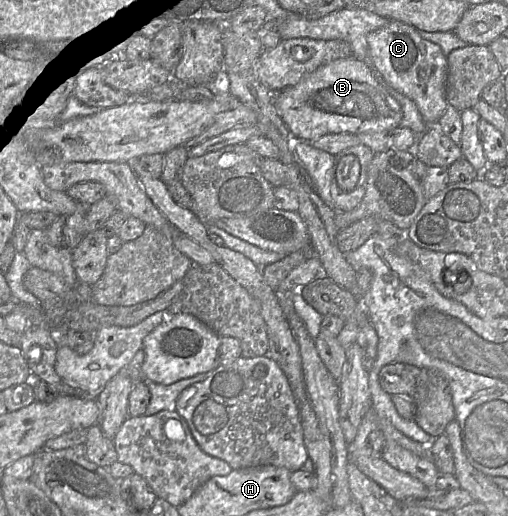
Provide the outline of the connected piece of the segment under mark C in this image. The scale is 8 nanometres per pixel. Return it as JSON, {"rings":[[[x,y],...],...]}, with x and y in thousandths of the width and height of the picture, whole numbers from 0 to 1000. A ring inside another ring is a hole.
{"rings":[[[768,39],[758,50],[728,62],[722,83],[732,128],[774,172],[807,190],[821,205],[835,236],[843,244],[862,240],[882,202],[878,194],[880,112],[858,83],[833,76],[819,54]]]}

